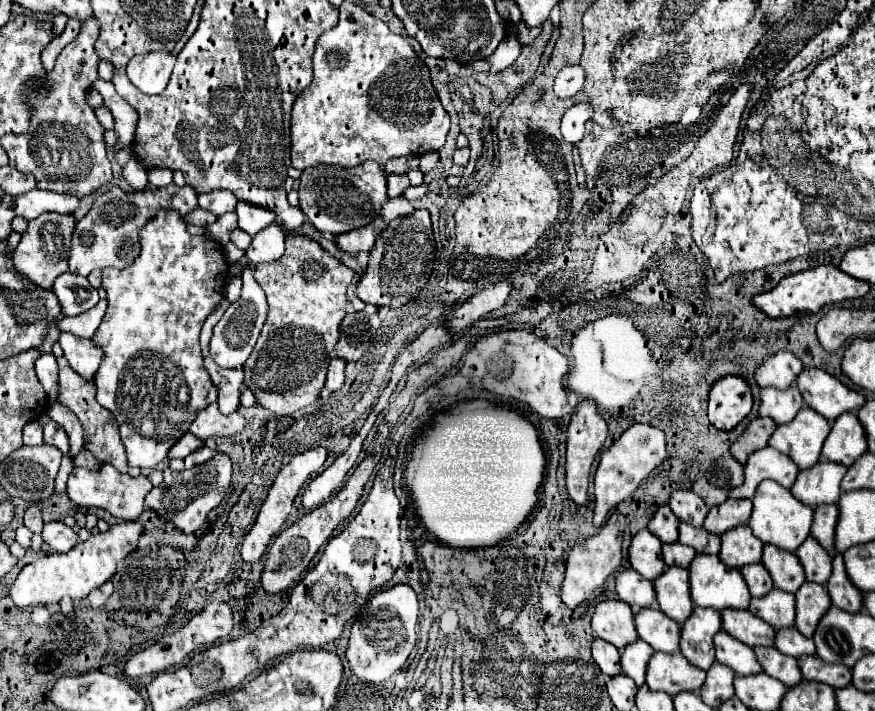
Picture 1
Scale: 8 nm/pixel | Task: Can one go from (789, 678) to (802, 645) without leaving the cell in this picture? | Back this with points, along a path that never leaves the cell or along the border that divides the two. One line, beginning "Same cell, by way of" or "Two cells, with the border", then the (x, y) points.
Two cells, with the border (774, 646), (778, 651), (784, 653), (784, 655), (790, 655), (790, 657), (797, 658)

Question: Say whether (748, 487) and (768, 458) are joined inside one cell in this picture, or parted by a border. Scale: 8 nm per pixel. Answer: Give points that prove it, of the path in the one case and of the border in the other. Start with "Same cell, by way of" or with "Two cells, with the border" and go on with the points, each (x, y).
Same cell, by way of (753, 470)

